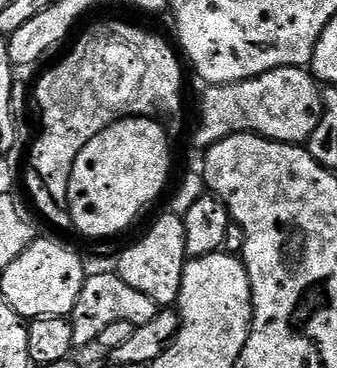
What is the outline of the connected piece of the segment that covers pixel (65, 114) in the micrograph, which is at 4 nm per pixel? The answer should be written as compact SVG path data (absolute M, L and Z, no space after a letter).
M100 22L73 44L72 51L53 70L37 80L36 102L44 113L45 130L32 146L30 168L42 178L57 204L67 207L74 160L98 132L124 118L164 120L167 114L179 112L185 67L169 42L128 22Z

